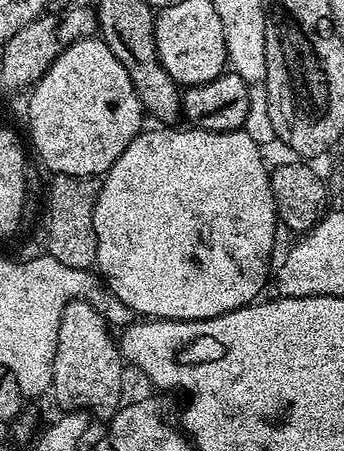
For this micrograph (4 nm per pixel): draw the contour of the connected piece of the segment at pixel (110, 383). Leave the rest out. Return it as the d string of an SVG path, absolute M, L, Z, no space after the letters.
M76 297L70 299L69 303L63 309L63 317L59 321L59 337L57 338L57 352L55 353L55 365L53 366L53 385L51 388L52 394L57 394L57 399L62 403L62 408L65 411L84 411L90 416L96 417L98 415L102 421L108 421L117 414L119 408L122 406L123 398L121 399L121 363L123 364L123 356L118 340L115 335L112 335L111 327L105 322L104 314L96 306L92 307L92 302L86 301L84 298Z

